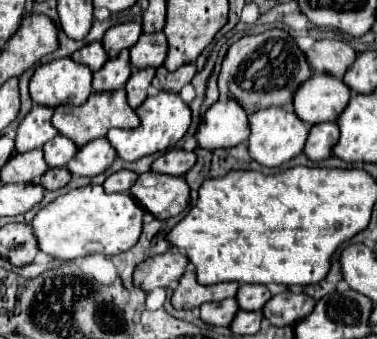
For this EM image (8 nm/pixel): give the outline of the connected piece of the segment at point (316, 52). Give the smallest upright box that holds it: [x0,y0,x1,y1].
[304,39,356,79]

